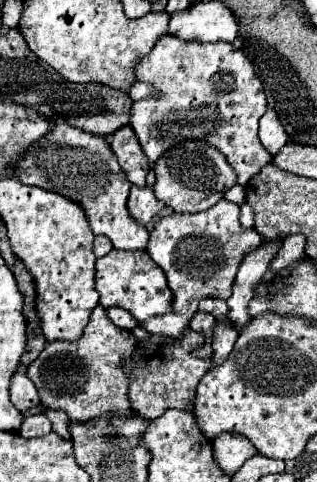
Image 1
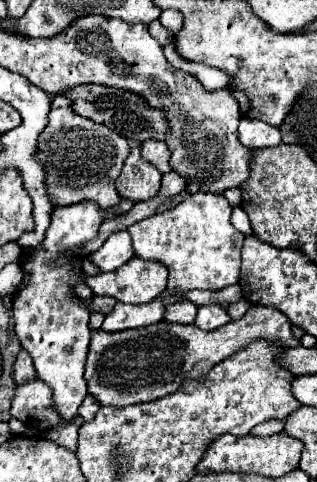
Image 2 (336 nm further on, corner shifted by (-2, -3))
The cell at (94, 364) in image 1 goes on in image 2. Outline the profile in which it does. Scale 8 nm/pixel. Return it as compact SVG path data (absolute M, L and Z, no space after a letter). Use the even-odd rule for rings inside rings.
M86 396L84 404L78 410L78 414L82 416L84 422L90 422L90 420L94 420L94 416L96 416L98 410L100 410L100 404L96 404L96 398L94 396Z

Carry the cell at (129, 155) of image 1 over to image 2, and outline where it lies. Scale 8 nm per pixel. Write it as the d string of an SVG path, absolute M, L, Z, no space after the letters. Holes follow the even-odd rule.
M146 140L142 142L142 156L156 164L160 168L160 172L172 172L170 166L170 150L166 142L158 142L158 140Z

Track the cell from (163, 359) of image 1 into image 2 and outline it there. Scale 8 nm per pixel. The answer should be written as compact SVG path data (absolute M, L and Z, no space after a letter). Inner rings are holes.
M254 304L248 308L244 318L232 320L212 332L204 332L194 324L184 326L164 320L118 334L96 330L92 332L84 378L88 382L88 392L98 400L100 406L124 408L130 404L152 402L176 392L184 378L208 372L208 368L254 340L266 340L282 348L300 344L292 336L292 324L286 314L282 314L276 306Z

